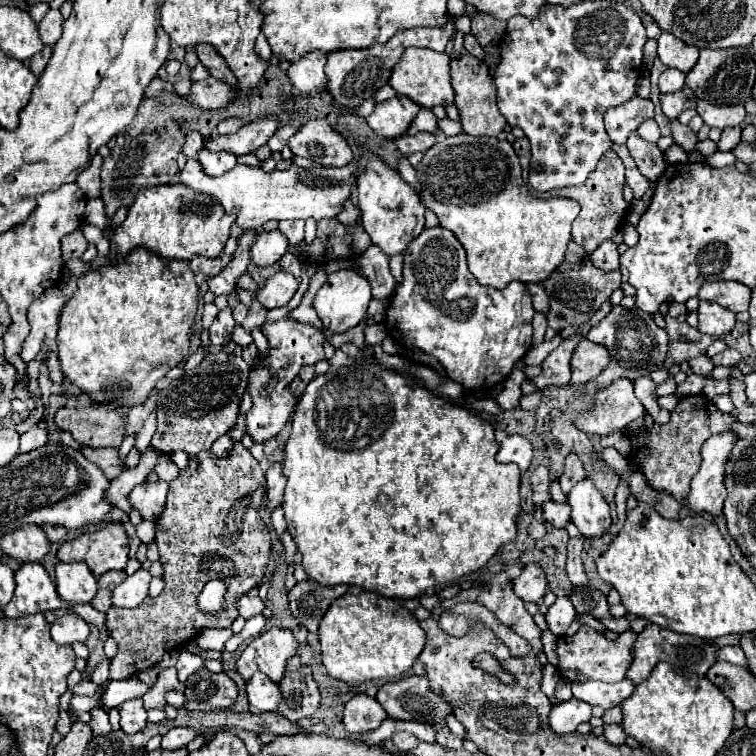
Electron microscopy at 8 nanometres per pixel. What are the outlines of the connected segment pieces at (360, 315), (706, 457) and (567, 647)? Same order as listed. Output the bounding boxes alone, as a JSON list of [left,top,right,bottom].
[[314,269,372,333],[680,429,738,519],[556,627,636,683]]

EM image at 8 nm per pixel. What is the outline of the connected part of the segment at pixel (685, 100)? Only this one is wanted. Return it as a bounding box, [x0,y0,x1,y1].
[660,87,698,119]

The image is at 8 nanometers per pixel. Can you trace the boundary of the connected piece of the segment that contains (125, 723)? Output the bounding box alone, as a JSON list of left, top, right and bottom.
[118,699,146,733]

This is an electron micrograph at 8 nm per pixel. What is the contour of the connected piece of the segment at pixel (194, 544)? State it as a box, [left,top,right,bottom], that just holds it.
[106,441,272,679]

